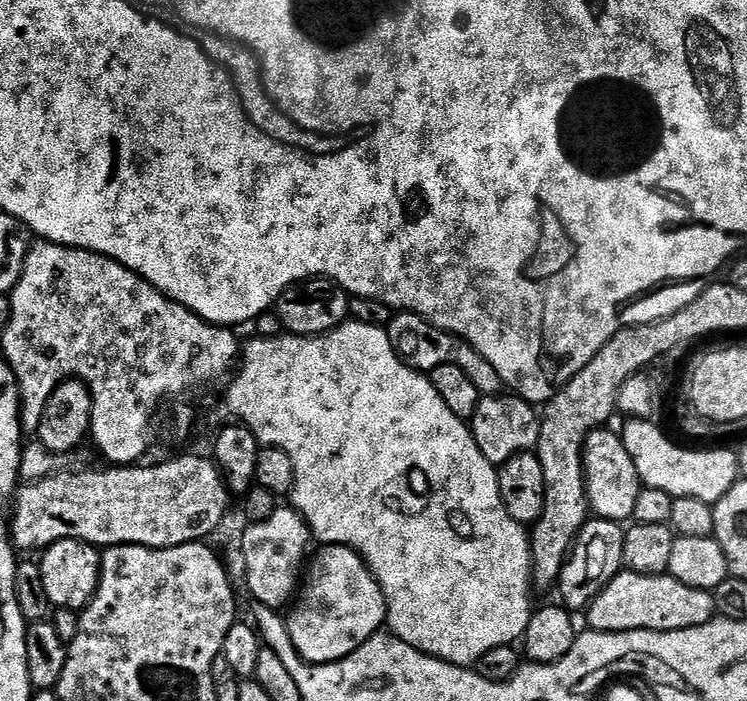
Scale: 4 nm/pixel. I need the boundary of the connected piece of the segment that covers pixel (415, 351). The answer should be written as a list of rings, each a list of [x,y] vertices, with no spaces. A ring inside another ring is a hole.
[[[397,311],[387,329],[394,350],[404,363],[415,368],[417,372],[430,374],[438,366],[449,364],[458,366],[458,370],[464,371],[470,377],[470,382],[478,386],[481,396],[499,396],[505,391],[506,386],[498,370],[494,370],[494,366],[490,366],[490,362],[486,362],[486,358],[482,358],[482,354],[478,354],[478,350],[474,350],[474,346],[467,344],[460,336],[435,328],[428,320],[423,320],[421,316],[416,316],[413,312]]]

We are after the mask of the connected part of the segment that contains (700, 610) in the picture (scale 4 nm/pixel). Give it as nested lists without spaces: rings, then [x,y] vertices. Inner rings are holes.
[[[627,570],[619,572],[586,610],[587,627],[594,632],[673,632],[706,626],[716,615],[716,598],[709,589],[686,586],[686,582],[678,582],[671,574],[640,576]]]

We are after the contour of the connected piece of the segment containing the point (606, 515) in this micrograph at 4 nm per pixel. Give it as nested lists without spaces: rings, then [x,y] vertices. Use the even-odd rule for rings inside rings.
[[[608,426],[595,428],[584,443],[584,485],[588,491],[588,506],[599,519],[628,522],[632,520],[642,485],[638,470],[634,466],[634,458],[630,458],[630,450],[626,450],[624,445],[623,435],[619,431],[611,432],[610,429]]]

